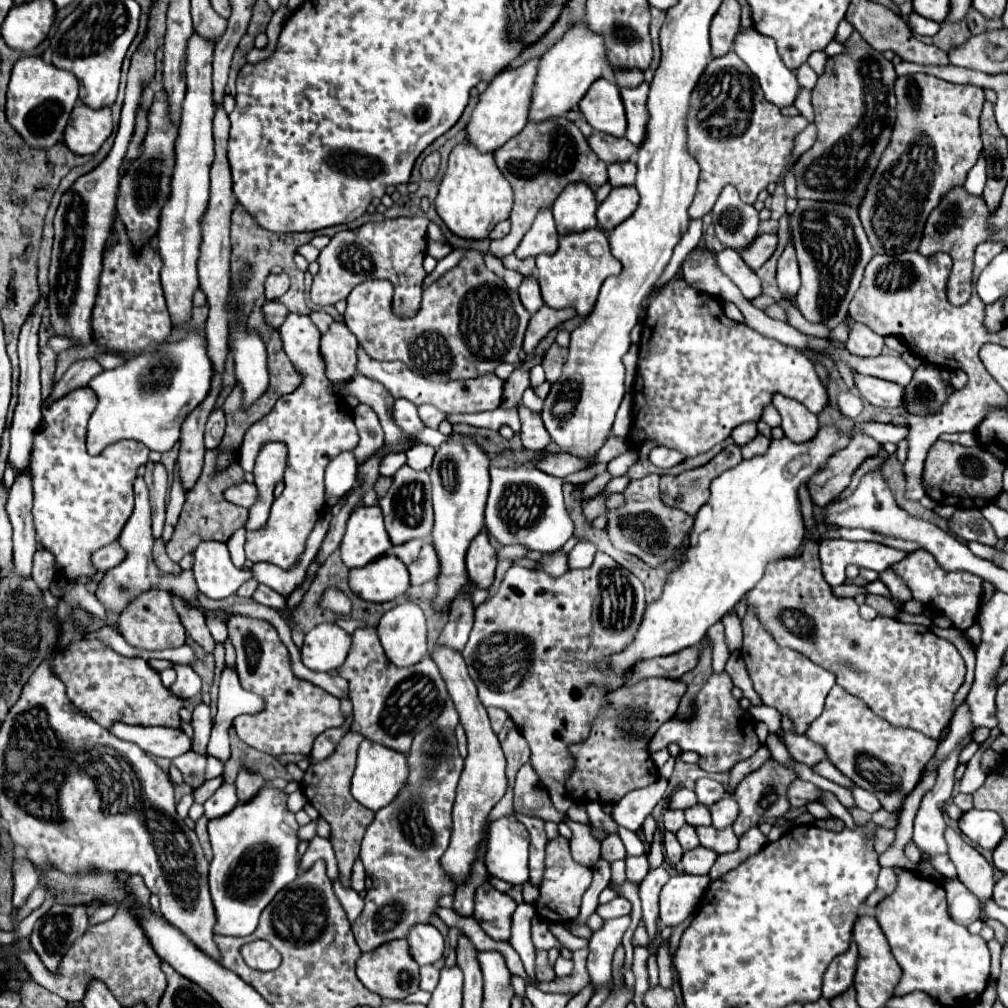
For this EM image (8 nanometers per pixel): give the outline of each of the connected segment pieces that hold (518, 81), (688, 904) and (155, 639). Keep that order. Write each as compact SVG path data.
M531 58L519 68L505 68L489 82L487 90L479 96L479 104L473 110L471 120L467 124L467 140L471 140L481 152L497 150L509 138L519 134L519 130L523 130L531 110L531 94L537 70L539 70L539 58Z
M677 874L669 878L659 896L661 924L679 926L681 922L685 922L693 914L699 898L705 894L705 886L707 886L705 876Z
M149 590L141 594L123 614L119 616L119 628L127 644L143 650L165 650L165 648L179 648L185 644L185 628L171 606L171 596L163 590Z

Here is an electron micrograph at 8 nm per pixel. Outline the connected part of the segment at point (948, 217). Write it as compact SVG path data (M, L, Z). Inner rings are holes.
M963 186L951 188L927 218L919 252L923 256L931 256L935 252L947 252L953 258L953 274L949 280L949 300L951 302L953 302L953 296L971 296L975 248L981 242L985 242L989 236L995 234L995 230L989 228L989 218L991 218L991 212L989 212L983 196L969 194Z

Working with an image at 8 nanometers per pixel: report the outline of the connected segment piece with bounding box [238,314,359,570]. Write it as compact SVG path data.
M287 314L279 328L283 350L293 362L295 370L301 374L297 390L281 396L273 410L257 420L251 430L245 433L239 449L239 463L245 472L252 472L256 457L265 442L285 442L289 448L289 464L285 470L285 490L273 502L271 516L267 524L255 532L247 532L245 556L252 562L271 562L279 568L293 568L307 544L307 538L325 512L325 468L327 464L345 450L353 450L359 442L357 428L353 424L351 412L345 404L335 398L329 390L329 380L323 374L323 360L319 358L319 330L313 326L309 316Z

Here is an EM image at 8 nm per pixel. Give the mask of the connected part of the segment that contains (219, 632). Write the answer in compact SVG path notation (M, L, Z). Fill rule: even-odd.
M219 614L206 617L206 624L215 642L223 643L228 637L228 631L225 624L225 614Z

